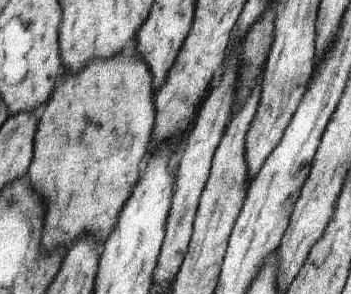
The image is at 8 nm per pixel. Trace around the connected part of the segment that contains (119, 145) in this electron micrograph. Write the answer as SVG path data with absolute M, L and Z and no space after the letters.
M137 53L127 57L117 54L104 60L96 59L76 74L61 74L38 123L33 157L26 173L30 187L45 199L40 247L47 254L57 247L66 252L76 240L86 236L90 236L100 248L116 228L121 210L140 180L145 155L148 153L156 114L153 95L152 77Z

